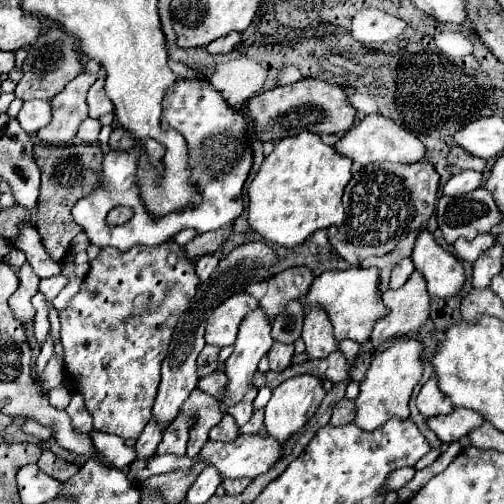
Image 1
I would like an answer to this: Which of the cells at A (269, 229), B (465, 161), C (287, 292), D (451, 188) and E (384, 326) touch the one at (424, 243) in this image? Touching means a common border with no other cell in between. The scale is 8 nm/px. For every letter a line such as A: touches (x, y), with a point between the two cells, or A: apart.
A: apart
B: apart
C: apart
D: apart
E: touches (425, 282)

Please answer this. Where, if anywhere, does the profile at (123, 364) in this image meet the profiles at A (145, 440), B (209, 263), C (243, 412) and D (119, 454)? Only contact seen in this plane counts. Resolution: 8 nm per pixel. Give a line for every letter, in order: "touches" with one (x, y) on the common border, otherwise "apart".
A: touches (144, 428)
B: touches (195, 271)
C: apart
D: touches (111, 433)

